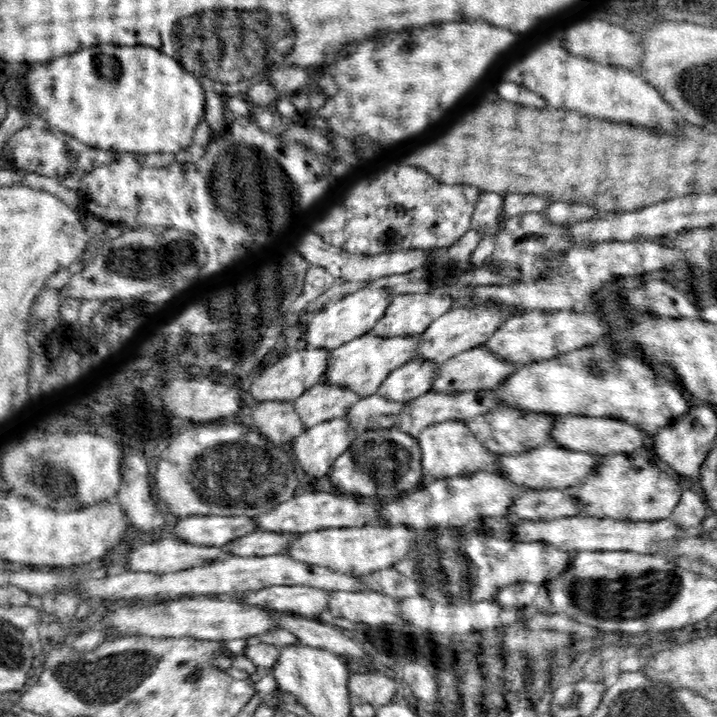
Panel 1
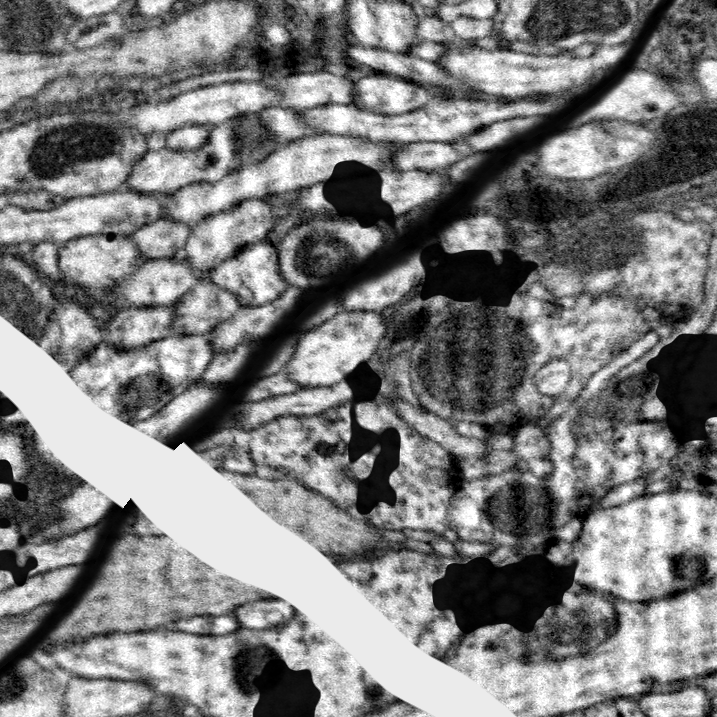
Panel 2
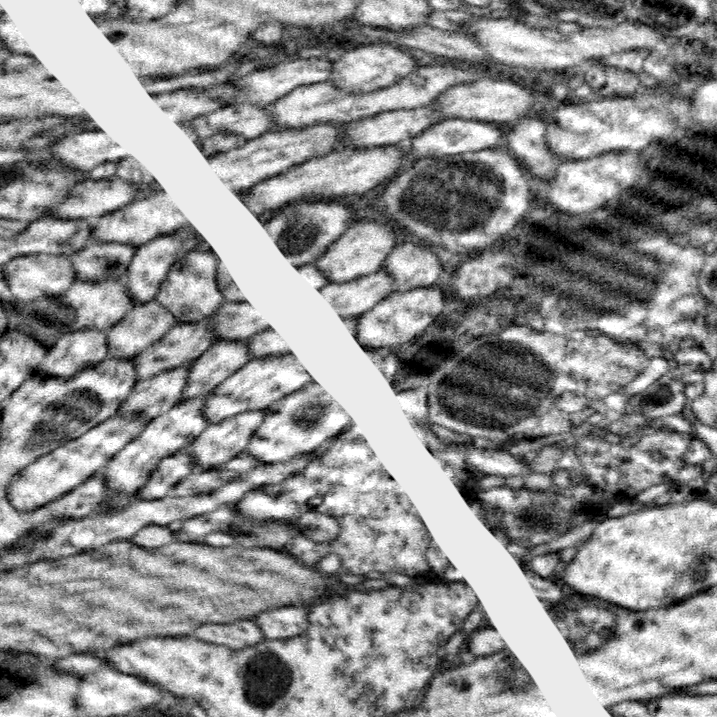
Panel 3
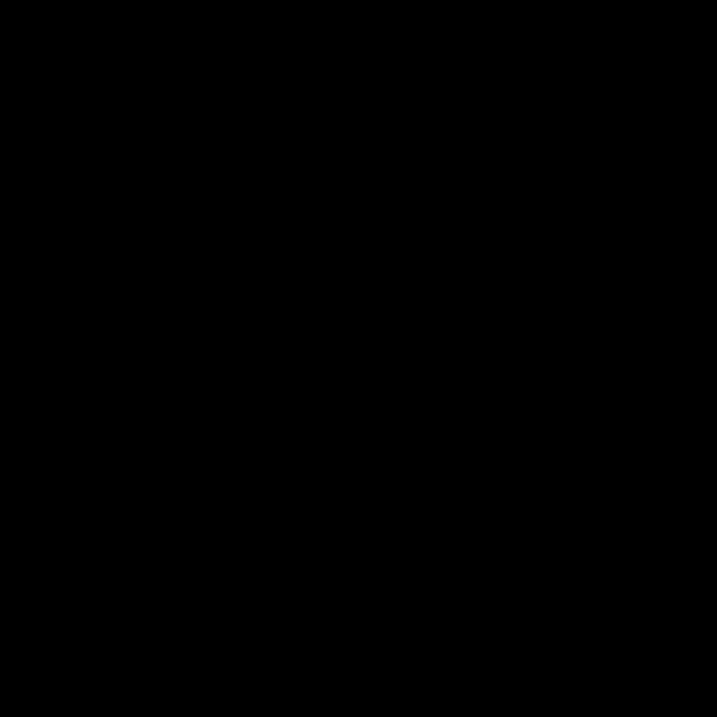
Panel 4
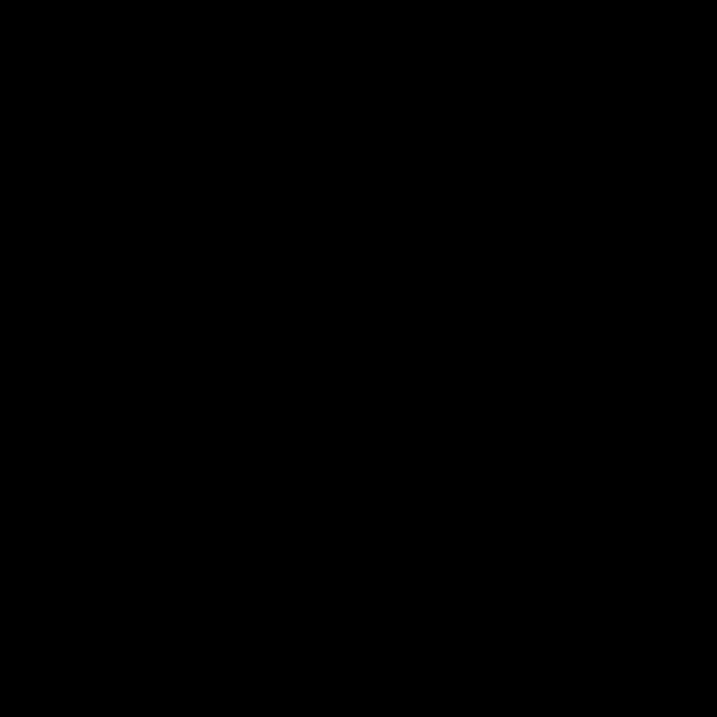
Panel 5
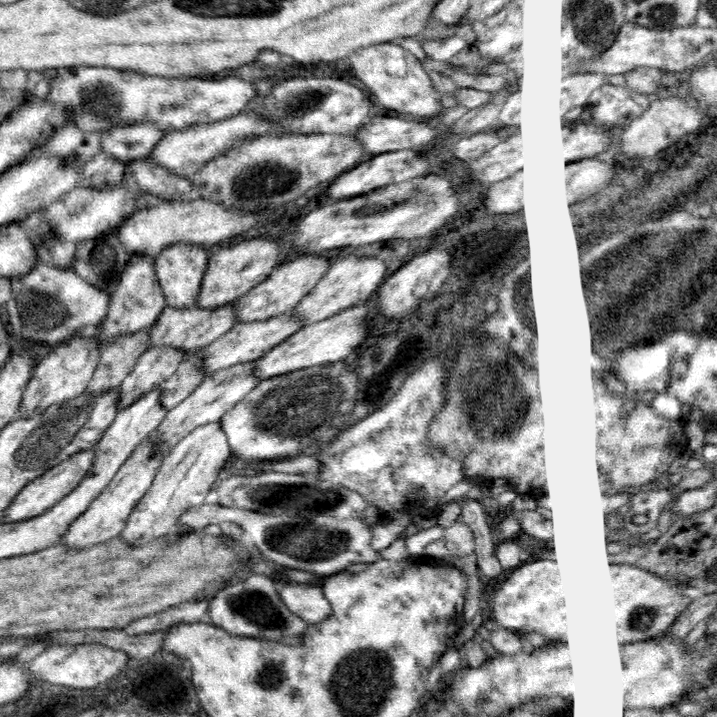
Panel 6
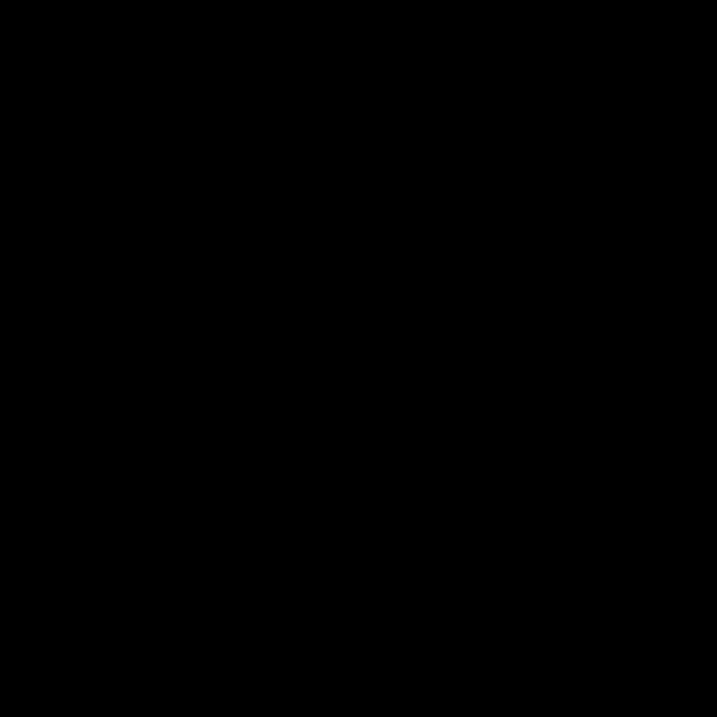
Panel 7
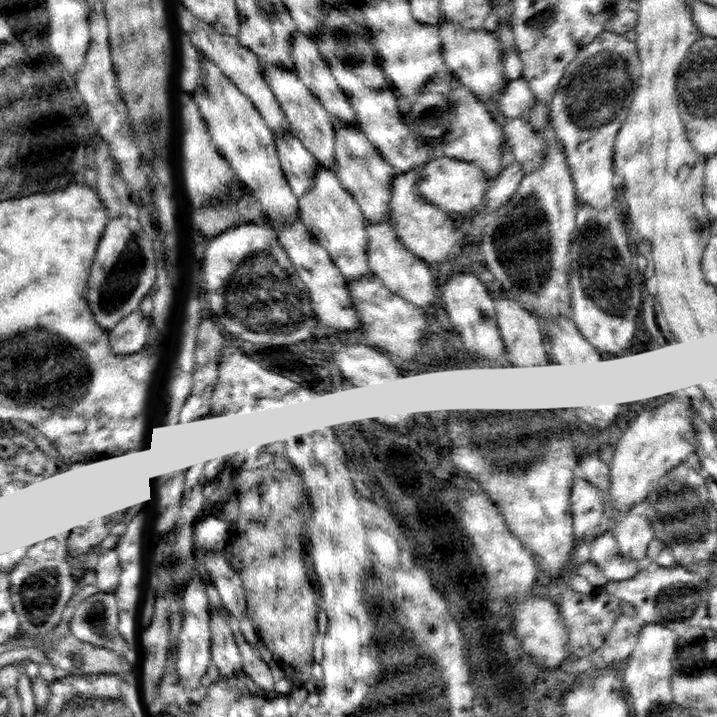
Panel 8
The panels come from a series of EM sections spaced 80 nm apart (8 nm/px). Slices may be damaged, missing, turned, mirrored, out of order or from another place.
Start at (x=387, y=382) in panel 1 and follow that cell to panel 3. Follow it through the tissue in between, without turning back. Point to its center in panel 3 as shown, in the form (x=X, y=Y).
(x=211, y=370)

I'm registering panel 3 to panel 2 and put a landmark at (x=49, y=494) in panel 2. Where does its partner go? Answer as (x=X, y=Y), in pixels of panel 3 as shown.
(x=27, y=460)

